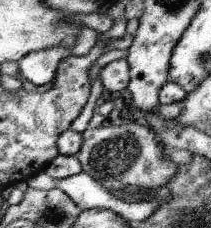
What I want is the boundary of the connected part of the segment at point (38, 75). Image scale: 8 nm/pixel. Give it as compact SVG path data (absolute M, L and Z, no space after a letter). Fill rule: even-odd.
M71 46L50 47L24 55L17 61L19 74L34 87L50 83L56 75L56 67L70 54Z

